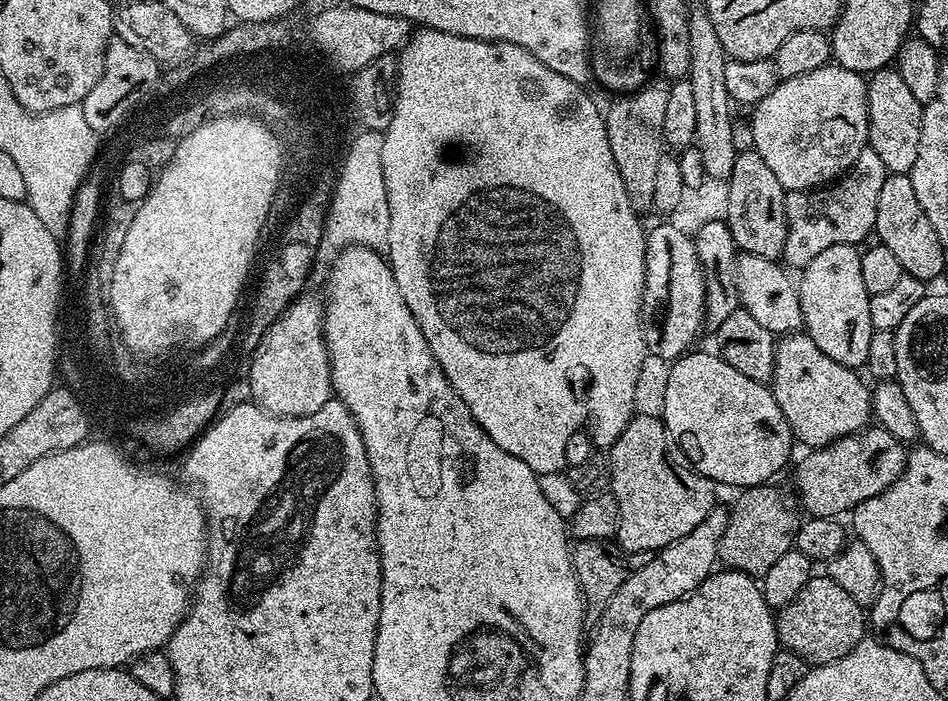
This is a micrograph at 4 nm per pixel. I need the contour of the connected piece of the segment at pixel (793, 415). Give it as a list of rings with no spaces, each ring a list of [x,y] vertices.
[[[803,331],[784,334],[776,341],[774,374],[770,381],[772,397],[778,402],[793,437],[809,449],[862,432],[873,419],[872,393],[864,385],[865,377],[855,368],[847,368],[822,354]]]

